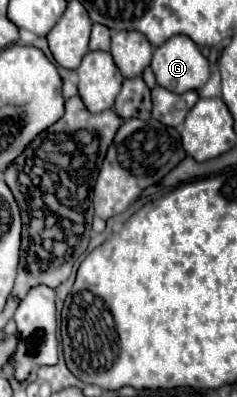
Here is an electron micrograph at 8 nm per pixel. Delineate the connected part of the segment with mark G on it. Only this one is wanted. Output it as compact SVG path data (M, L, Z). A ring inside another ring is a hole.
M181 34L155 48L151 68L157 84L175 94L185 94L189 90L199 92L211 76L207 58L191 38Z

